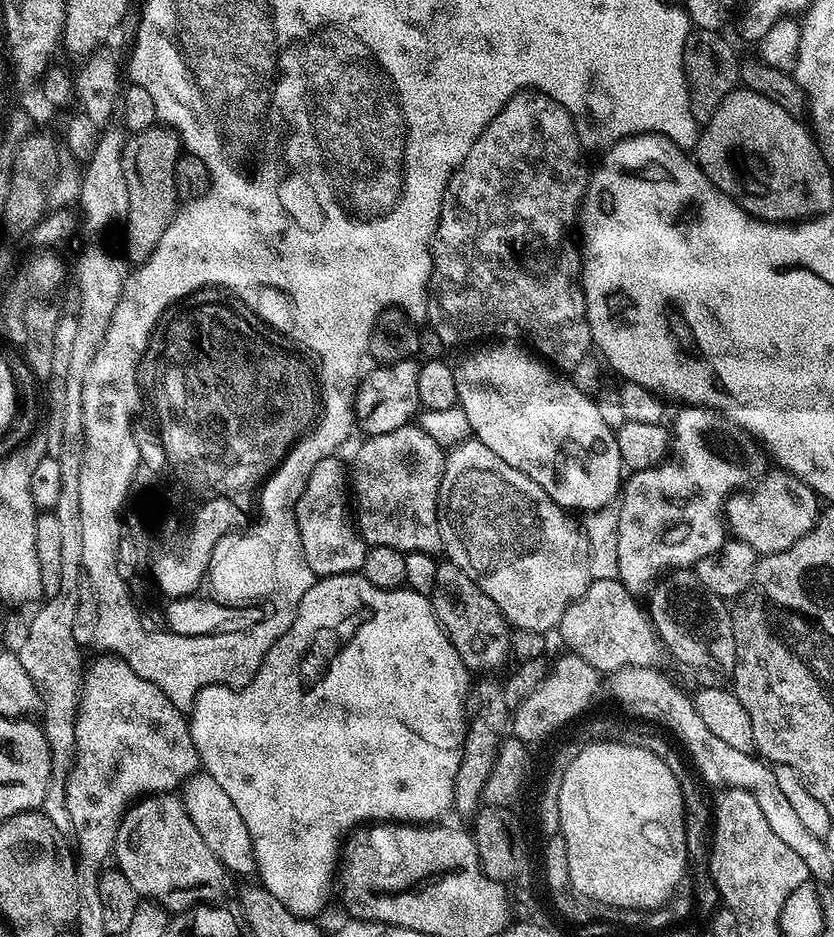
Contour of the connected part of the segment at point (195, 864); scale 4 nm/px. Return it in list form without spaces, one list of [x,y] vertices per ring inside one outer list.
[[[152,794],[129,807],[116,829],[114,862],[120,872],[130,878],[130,886],[134,886],[139,896],[159,904],[169,913],[183,914],[197,906],[208,906],[219,901],[216,899],[224,892],[226,869],[214,850],[206,846],[194,822],[190,822],[183,803],[174,797],[172,794]]]

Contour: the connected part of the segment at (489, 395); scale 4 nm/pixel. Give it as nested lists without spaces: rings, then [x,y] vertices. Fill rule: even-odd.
[[[516,342],[489,344],[492,344],[489,348],[470,353],[458,364],[458,406],[470,418],[475,439],[494,450],[502,462],[510,462],[514,470],[523,470],[534,478],[534,482],[538,482],[538,486],[542,486],[558,506],[569,510],[581,508],[584,514],[609,507],[621,495],[626,467],[619,454],[616,432],[606,426],[602,414],[598,414],[597,401],[578,390],[567,375],[551,367],[548,369],[544,365],[547,363],[527,347],[519,348]]]

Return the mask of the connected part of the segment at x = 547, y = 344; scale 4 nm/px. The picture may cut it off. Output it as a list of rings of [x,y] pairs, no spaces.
[[[521,90],[515,96],[511,96],[504,109],[488,123],[486,130],[478,134],[474,146],[470,146],[470,154],[466,154],[466,158],[450,178],[440,207],[443,227],[439,229],[438,240],[441,240],[446,247],[453,248],[452,260],[444,260],[441,264],[439,261],[433,267],[430,277],[434,285],[435,303],[436,300],[440,303],[440,312],[444,315],[445,322],[454,331],[461,332],[464,336],[492,336],[488,338],[525,336],[529,340],[527,341],[529,345],[536,344],[535,351],[541,357],[556,356],[555,367],[560,370],[570,370],[578,366],[578,362],[582,362],[582,358],[589,356],[594,348],[590,322],[586,318],[584,294],[578,283],[582,252],[574,239],[574,225],[578,220],[578,209],[583,201],[586,187],[585,177],[583,175],[580,177],[580,152],[582,153],[582,145],[579,136],[576,135],[576,121],[559,102],[550,96],[545,96],[539,90]]]

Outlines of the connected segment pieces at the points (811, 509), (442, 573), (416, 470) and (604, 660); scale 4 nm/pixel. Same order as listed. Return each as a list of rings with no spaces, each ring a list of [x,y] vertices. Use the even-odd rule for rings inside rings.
[[[776,470],[772,478],[762,478],[762,486],[758,486],[756,496],[746,495],[740,490],[740,498],[728,497],[730,510],[734,510],[734,530],[733,537],[744,534],[746,544],[749,544],[757,554],[767,554],[769,552],[781,552],[798,538],[802,538],[812,527],[816,525],[818,515],[818,497],[806,482],[802,482],[797,476],[792,476],[783,470]]]
[[[437,563],[436,581],[430,597],[432,609],[468,669],[488,672],[491,668],[500,668],[510,660],[510,625],[495,602],[459,563],[456,564]]]
[[[409,426],[407,428],[399,428],[394,430],[390,434],[379,435],[379,440],[373,440],[371,444],[368,444],[364,451],[360,453],[360,461],[354,465],[354,471],[350,476],[350,484],[354,489],[354,504],[360,507],[360,516],[358,512],[358,527],[360,529],[361,536],[364,537],[365,544],[369,546],[390,546],[394,550],[398,550],[402,553],[410,552],[427,552],[429,554],[439,553],[440,548],[440,536],[442,540],[442,529],[440,526],[440,483],[444,477],[446,471],[444,467],[444,457],[446,455],[445,449],[439,444],[438,441],[428,432],[425,432],[423,428],[419,426]]]
[[[593,580],[587,590],[579,596],[574,603],[562,614],[558,625],[558,633],[564,639],[569,653],[581,656],[590,666],[594,666],[597,673],[611,674],[627,666],[642,668],[652,666],[656,661],[656,648],[658,640],[654,633],[649,615],[636,605],[637,597],[629,592],[625,584],[619,580]]]

